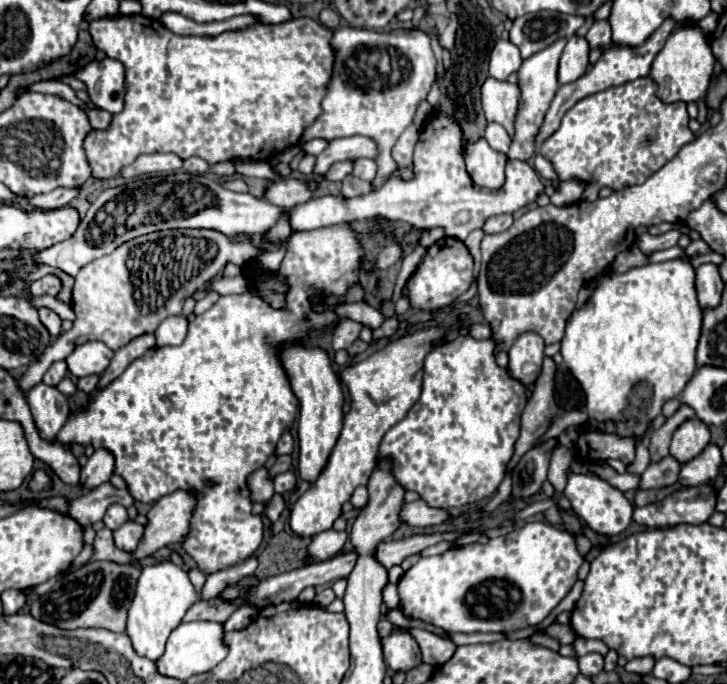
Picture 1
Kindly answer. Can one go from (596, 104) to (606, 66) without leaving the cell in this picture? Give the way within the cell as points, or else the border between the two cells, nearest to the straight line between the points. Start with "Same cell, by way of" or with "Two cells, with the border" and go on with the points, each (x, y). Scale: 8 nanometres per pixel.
Two cells, with the border (570, 110), (580, 100), (584, 100), (584, 98), (588, 98), (592, 94), (631, 82)

